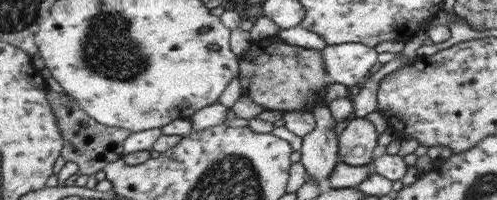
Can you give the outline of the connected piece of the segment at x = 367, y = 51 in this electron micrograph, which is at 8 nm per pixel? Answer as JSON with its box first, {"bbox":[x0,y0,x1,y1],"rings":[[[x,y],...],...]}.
{"bbox":[322,43,380,88],"rings":[[[362,43],[328,45],[322,52],[331,81],[347,88],[364,83],[380,56]]]}

